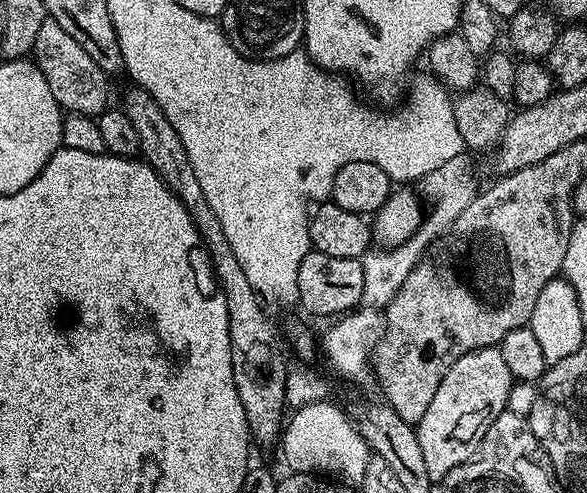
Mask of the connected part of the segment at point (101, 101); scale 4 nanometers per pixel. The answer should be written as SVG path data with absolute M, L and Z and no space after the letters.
M48 18L41 26L33 49L33 59L41 74L45 74L45 82L49 82L49 90L53 90L53 98L57 98L64 113L76 112L98 117L108 107L108 73L103 72L101 66L93 62L91 55L80 44L73 42L73 38L69 38L69 34L65 34L55 20Z

